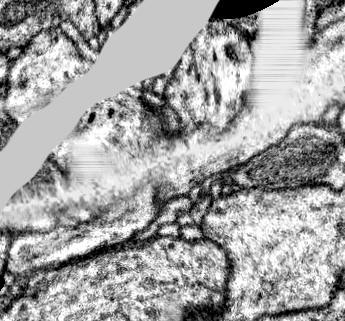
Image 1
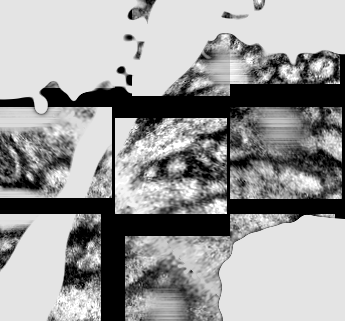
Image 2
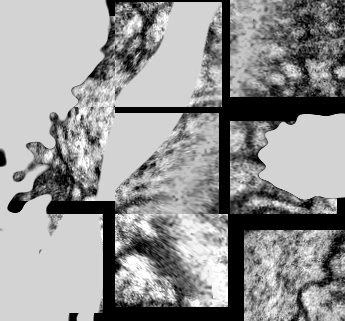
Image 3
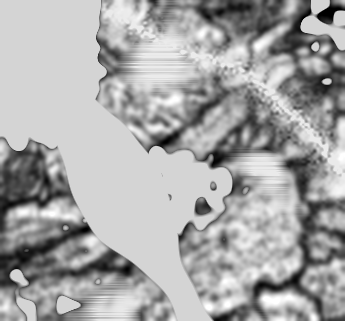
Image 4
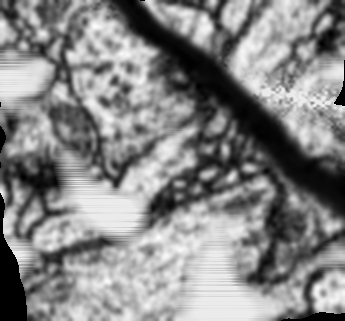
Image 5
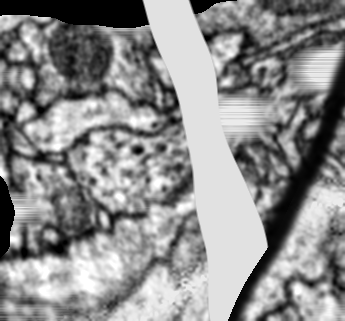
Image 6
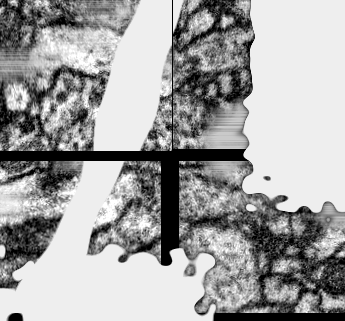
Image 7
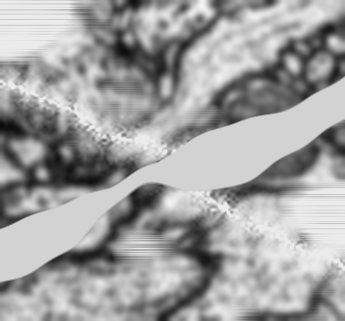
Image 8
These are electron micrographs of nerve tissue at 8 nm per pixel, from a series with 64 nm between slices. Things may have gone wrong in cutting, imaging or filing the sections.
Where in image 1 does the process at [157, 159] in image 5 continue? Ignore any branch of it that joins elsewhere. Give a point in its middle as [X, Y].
[115, 228]

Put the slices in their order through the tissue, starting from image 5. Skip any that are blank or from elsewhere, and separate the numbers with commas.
5, 1, 8, 2, 4, 6, 3, 7

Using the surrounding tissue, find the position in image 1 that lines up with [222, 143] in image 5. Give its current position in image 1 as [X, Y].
[190, 199]

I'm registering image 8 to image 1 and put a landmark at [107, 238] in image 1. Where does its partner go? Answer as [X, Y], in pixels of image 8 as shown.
[96, 238]

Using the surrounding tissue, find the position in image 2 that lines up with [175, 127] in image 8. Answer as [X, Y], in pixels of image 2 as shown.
[148, 164]

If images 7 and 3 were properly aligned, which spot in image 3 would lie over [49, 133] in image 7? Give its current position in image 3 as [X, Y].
[64, 155]

